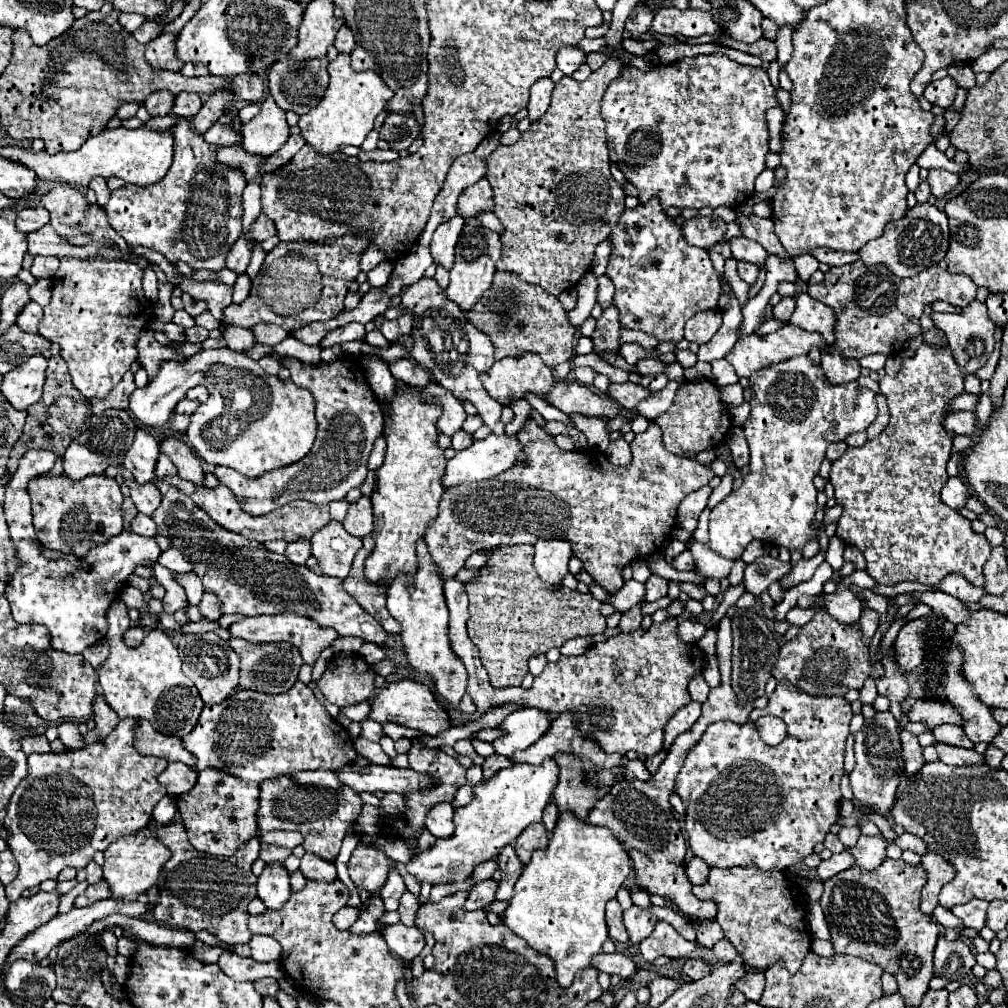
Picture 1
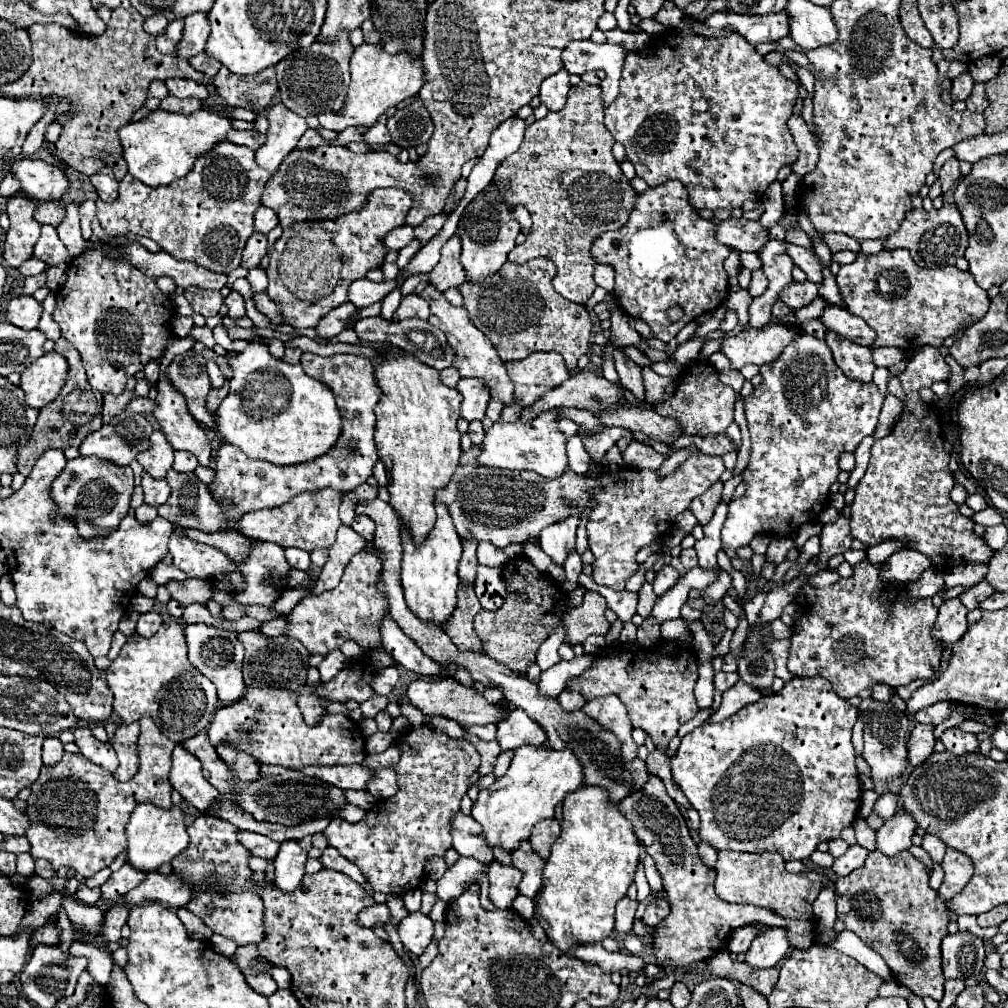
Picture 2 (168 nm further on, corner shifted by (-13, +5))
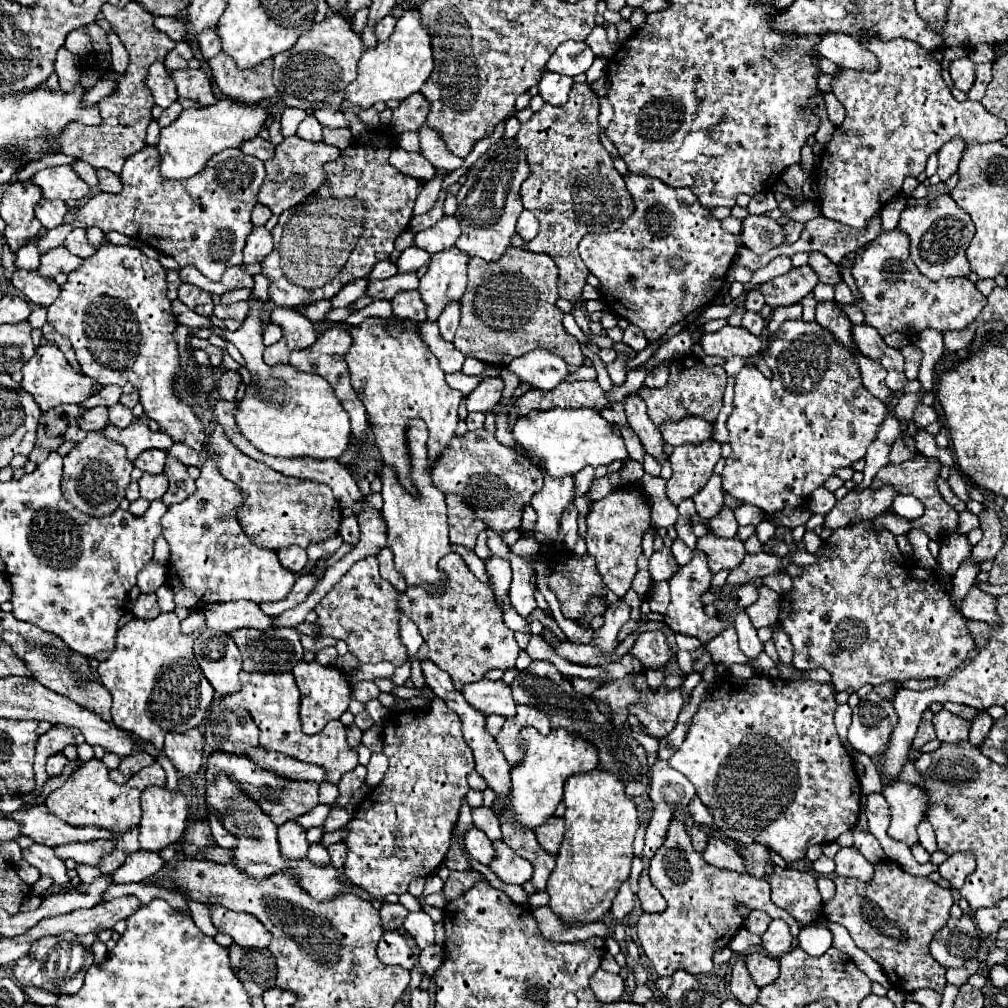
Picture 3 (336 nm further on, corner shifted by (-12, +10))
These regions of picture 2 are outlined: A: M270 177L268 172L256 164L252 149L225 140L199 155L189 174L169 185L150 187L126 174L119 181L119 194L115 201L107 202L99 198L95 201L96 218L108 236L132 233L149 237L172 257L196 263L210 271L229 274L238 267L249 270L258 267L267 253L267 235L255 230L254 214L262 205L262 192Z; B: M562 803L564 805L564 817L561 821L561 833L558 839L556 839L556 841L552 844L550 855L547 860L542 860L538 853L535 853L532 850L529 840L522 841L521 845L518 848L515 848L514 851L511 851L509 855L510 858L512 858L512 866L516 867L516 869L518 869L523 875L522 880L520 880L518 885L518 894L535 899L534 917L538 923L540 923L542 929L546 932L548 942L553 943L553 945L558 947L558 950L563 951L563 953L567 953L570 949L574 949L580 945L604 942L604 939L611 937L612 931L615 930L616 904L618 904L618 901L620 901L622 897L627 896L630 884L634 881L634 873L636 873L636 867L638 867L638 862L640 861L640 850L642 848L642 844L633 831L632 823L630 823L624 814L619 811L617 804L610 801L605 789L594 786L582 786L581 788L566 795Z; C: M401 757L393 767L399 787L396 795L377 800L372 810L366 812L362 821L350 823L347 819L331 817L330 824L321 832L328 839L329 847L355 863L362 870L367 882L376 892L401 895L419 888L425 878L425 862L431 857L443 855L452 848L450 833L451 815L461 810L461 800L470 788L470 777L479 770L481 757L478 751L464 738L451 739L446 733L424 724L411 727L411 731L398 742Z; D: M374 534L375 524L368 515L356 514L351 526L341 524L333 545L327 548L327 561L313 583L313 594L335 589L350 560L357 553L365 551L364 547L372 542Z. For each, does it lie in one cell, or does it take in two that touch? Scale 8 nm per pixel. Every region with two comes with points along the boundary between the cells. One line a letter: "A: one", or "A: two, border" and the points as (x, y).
A: two, border (255, 230), (249, 235), (243, 246), (240, 258), (241, 266)
B: two, border (545, 860), (542, 868), (541, 885), (534, 896), (535, 898)
C: one
D: two, border (351, 525), (360, 534), (369, 543)

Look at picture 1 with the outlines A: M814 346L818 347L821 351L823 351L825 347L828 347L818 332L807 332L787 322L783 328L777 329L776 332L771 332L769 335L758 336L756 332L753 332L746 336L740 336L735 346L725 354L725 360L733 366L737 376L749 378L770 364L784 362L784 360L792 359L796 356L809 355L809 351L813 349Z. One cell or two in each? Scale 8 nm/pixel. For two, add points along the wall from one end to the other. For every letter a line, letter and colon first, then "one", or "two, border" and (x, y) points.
A: one

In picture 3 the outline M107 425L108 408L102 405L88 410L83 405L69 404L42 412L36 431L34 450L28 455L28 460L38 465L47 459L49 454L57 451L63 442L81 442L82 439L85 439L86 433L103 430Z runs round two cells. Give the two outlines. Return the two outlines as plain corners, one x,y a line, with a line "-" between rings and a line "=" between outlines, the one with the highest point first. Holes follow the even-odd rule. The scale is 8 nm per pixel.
69,404
42,412
36,431
34,450
28,460
40,464
66,441
81,442
86,433
78,429
77,420
86,412
83,405
=
99,405
91,409
86,409
86,412
81,414
77,420
78,429
85,433
92,433
92,431
103,430
108,425
108,408

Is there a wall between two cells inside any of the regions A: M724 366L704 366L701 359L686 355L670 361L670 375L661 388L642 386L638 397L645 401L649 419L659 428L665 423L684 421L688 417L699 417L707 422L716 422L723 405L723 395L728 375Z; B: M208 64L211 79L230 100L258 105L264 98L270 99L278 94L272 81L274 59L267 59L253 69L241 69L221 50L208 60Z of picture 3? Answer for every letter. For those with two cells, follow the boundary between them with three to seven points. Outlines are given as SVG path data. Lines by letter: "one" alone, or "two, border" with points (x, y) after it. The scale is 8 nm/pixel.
A: one
B: one

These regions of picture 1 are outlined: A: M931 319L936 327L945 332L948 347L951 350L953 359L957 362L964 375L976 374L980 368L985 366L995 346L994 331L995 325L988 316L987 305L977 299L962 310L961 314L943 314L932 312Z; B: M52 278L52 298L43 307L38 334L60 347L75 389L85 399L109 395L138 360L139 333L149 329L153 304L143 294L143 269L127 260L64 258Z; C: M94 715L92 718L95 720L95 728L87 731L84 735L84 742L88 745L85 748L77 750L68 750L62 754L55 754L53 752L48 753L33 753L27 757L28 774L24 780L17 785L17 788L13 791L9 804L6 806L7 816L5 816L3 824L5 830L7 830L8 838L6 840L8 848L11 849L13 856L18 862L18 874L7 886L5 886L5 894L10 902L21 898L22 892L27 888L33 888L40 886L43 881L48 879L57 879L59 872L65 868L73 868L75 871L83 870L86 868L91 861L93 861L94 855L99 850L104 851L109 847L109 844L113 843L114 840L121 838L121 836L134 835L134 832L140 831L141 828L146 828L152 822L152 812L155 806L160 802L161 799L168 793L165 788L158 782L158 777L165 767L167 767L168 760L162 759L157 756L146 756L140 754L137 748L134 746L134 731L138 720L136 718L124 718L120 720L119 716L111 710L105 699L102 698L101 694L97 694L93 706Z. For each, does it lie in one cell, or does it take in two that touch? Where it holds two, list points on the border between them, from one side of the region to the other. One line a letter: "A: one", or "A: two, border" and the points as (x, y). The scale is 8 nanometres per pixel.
A: one
B: one
C: two, border (120, 720), (103, 740), (88, 745)

